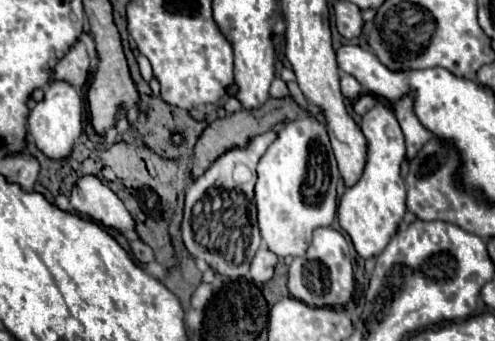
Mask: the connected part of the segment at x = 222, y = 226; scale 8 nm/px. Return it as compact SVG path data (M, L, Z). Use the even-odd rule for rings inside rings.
M274 131L254 137L250 141L250 147L228 151L226 155L216 159L202 177L190 181L188 185L184 219L180 225L182 241L194 259L206 261L218 275L244 277L250 269L256 249L262 243L254 207L256 163L274 139Z

